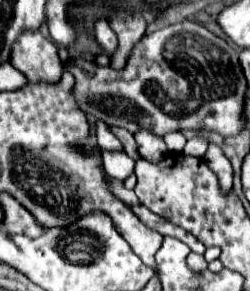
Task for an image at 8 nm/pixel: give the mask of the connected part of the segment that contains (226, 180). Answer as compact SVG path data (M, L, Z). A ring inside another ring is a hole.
M216 144L208 146L208 152L206 152L204 160L206 160L206 164L210 164L210 170L214 170L214 174L218 176L222 190L232 188L232 166L230 166L230 160L224 156L224 152Z

